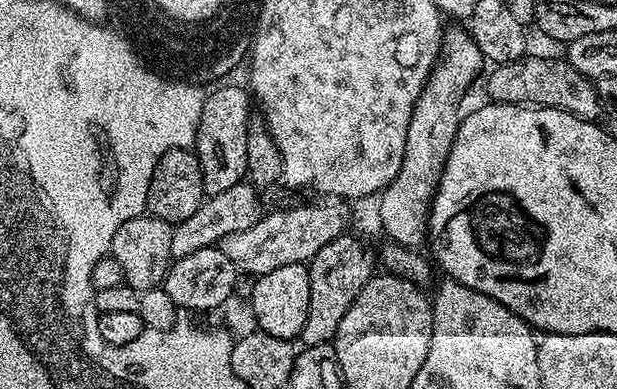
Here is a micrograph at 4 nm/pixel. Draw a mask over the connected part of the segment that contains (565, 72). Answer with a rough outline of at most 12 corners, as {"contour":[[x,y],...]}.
{"contour":[[524,55],[486,74],[501,105],[600,116],[595,81],[565,59]]}

